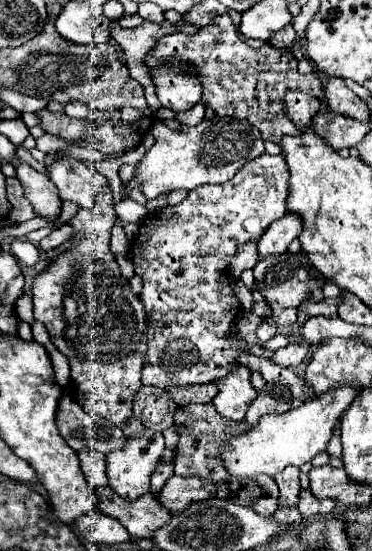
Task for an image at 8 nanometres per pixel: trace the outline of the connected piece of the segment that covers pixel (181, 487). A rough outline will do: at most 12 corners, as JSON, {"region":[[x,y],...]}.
{"region":[[171,476],[157,492],[159,504],[177,514],[211,498],[215,486],[201,478]]}

